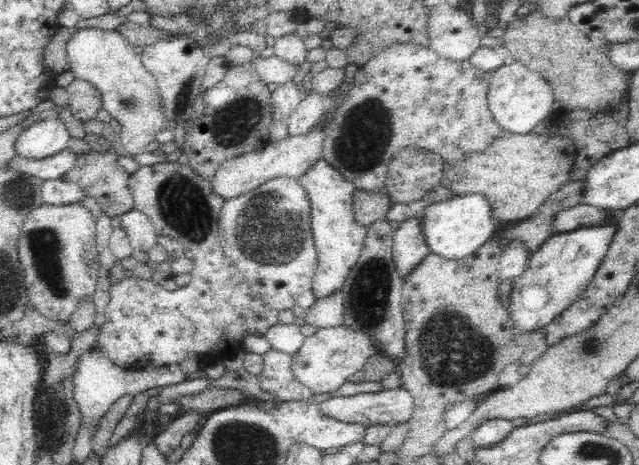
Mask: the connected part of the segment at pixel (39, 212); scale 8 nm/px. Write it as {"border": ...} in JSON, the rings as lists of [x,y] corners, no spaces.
{"border":[[[61,203],[33,208],[23,221],[18,240],[18,259],[23,267],[25,287],[29,304],[45,318],[61,324],[69,324],[80,303],[87,298],[93,300],[98,278],[98,253],[95,224],[98,220],[81,203]]]}

